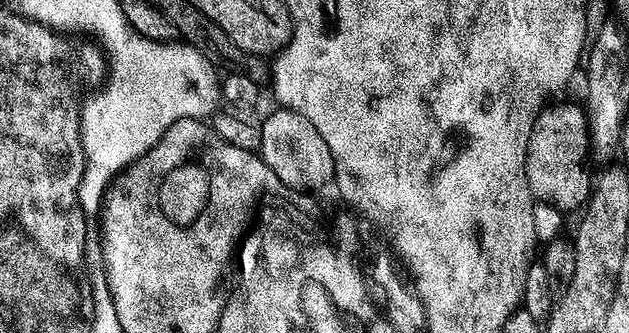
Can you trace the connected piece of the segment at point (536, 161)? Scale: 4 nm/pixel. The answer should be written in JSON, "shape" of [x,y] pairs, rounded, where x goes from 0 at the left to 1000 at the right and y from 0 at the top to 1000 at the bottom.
{"shape":[[[884,306],[868,315],[844,384],[844,420],[838,432],[838,468],[835,471],[835,526],[841,571],[855,610],[903,637],[916,619],[917,628],[928,622],[940,580],[940,523],[936,535],[936,511],[930,502],[930,483],[935,480],[936,462],[940,465],[936,348],[919,309],[916,318],[911,306]]]}

